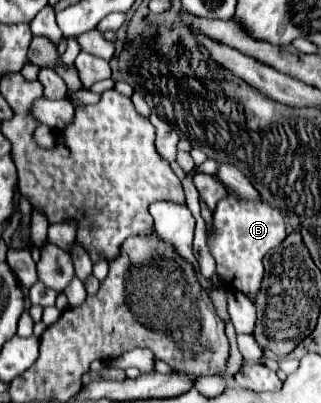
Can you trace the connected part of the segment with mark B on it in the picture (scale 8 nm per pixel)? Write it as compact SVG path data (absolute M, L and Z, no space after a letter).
M228 195L218 201L214 211L214 235L208 239L212 257L216 259L216 273L236 291L242 291L250 299L256 297L260 281L264 275L262 257L278 247L286 237L284 217L278 209L270 207L266 201L240 201L234 195Z

